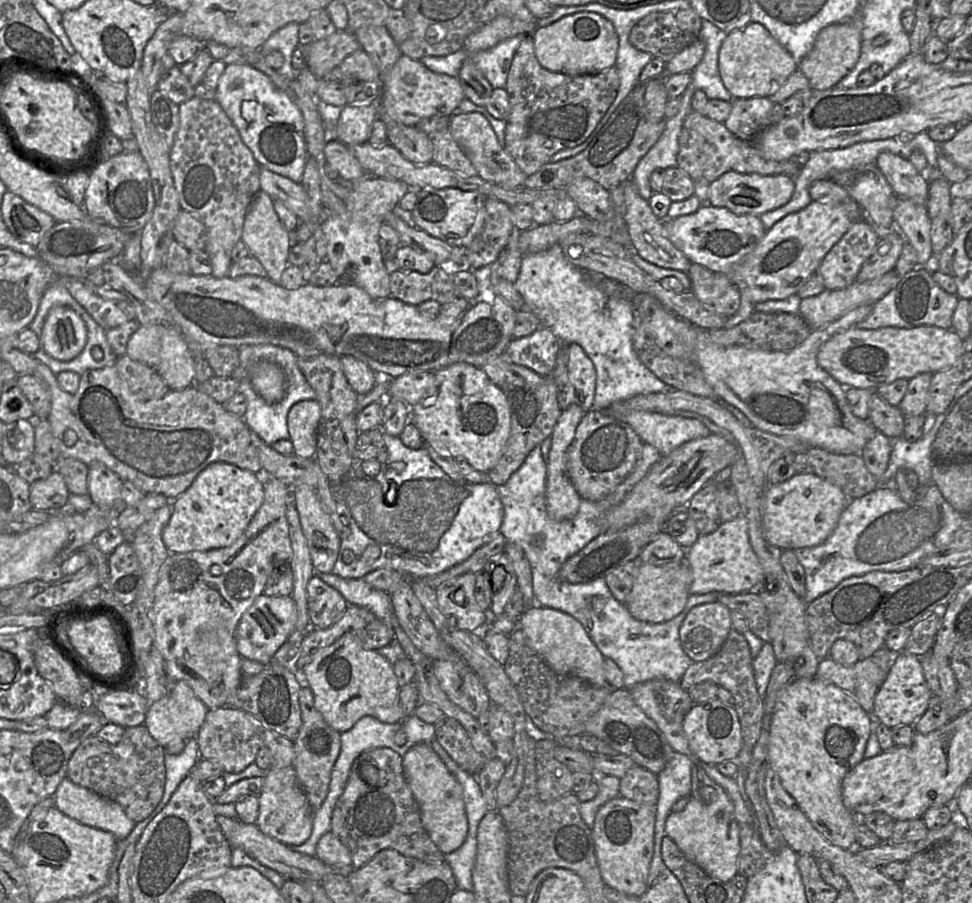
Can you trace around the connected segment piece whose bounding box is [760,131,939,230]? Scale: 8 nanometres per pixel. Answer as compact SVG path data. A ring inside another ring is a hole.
M928 131L914 135L913 139L908 143L900 142L896 136L882 140L858 142L845 148L811 151L808 162L800 168L800 171L794 178L795 189L789 202L777 209L761 214L760 219L762 224L766 230L769 230L785 216L809 205L813 201L809 195L809 188L817 180L829 180L838 171L855 169L866 165L875 165L877 157L882 152L890 152L902 158L909 159L916 150L920 150L925 155L930 167L938 167L937 157L939 154L939 144L930 138Z

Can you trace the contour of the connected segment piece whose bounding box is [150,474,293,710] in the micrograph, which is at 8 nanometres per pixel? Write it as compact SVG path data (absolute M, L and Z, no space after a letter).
M262 474L264 485L264 500L250 521L249 525L242 535L230 546L210 549L205 551L191 551L188 553L170 553L163 562L158 576L158 582L154 590L154 602L150 611L150 618L154 627L154 639L152 647L156 649L163 657L166 664L166 672L171 684L180 680L185 680L191 686L196 696L210 709L216 709L227 705L228 698L238 689L243 672L241 667L241 656L236 649L235 632L242 615L252 605L254 600L263 594L266 583L273 569L278 563L290 563L293 551L290 541L290 531L286 517L287 507L292 500L292 489L281 480Z

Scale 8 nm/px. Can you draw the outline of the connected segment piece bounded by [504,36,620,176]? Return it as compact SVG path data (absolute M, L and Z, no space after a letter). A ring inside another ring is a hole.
M526 36L513 56L506 81L510 114L505 150L524 174L534 174L555 153L575 147L590 136L616 98L619 86L616 65L597 74L578 76L543 68L536 58L532 36Z

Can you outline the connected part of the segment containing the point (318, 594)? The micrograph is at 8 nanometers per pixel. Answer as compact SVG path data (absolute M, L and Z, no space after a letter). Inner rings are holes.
M316 573L308 582L307 606L310 627L326 629L343 615L349 604L340 592L326 584Z

